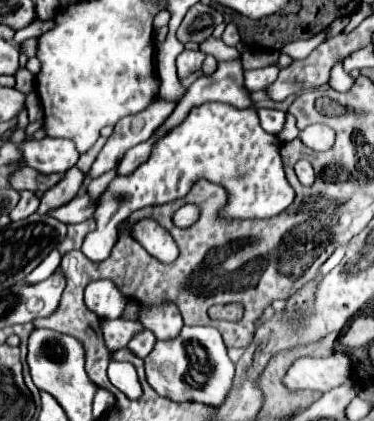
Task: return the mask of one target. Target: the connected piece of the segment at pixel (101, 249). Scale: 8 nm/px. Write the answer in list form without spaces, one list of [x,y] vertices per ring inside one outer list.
[[[205,103],[193,107],[183,123],[157,139],[149,159],[137,167],[137,171],[121,179],[115,177],[109,183],[109,191],[101,195],[101,203],[95,211],[97,229],[85,237],[81,251],[93,261],[107,259],[113,247],[113,229],[121,221],[137,209],[165,205],[185,197],[197,179],[209,179],[225,187],[227,203],[219,211],[225,221],[271,219],[281,215],[295,199],[295,191],[285,177],[279,153],[281,145],[279,137],[263,131],[255,107],[243,111],[227,103]]]

